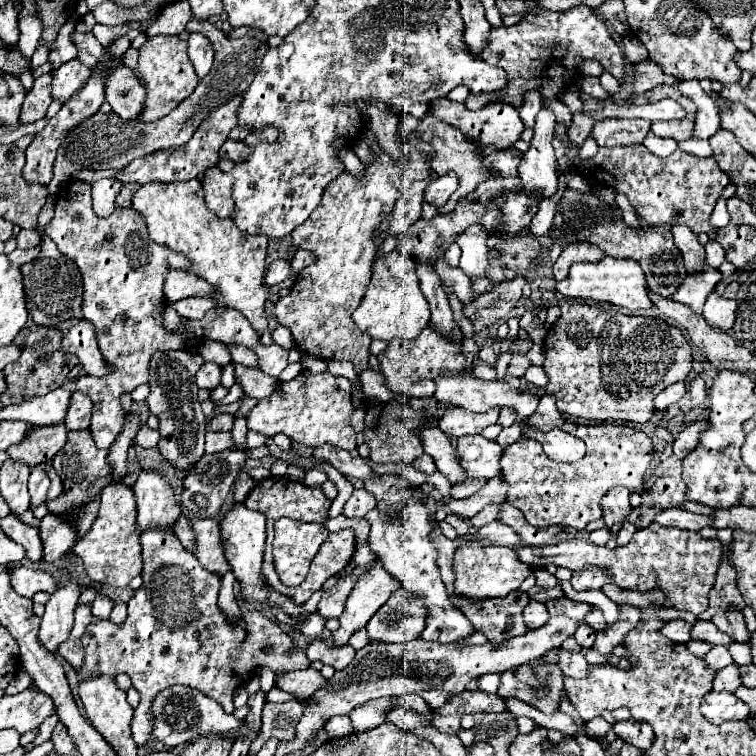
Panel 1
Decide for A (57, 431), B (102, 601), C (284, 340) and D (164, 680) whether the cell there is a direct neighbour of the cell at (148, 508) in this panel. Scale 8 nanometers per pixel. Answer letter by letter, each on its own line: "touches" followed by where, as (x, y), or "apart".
A: apart
B: apart
C: apart
D: touches (154, 529)

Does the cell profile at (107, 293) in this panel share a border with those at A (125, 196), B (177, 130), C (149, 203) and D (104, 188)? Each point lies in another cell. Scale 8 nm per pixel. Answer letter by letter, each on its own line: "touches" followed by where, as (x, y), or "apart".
A: touches (123, 207)
B: touches (62, 185)
C: touches (157, 242)
D: touches (94, 209)

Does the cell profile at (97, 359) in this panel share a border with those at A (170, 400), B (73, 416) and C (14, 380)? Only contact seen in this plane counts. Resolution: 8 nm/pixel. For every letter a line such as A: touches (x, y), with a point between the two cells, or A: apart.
A: apart
B: apart
C: touches (60, 345)

